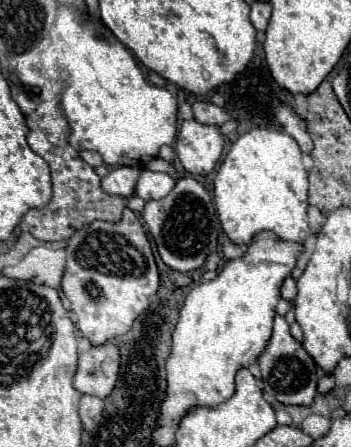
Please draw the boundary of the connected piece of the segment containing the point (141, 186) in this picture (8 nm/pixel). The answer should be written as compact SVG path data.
M142 170L142 176L136 184L136 196L144 200L160 200L174 188L174 184L176 184L176 178L170 174Z

